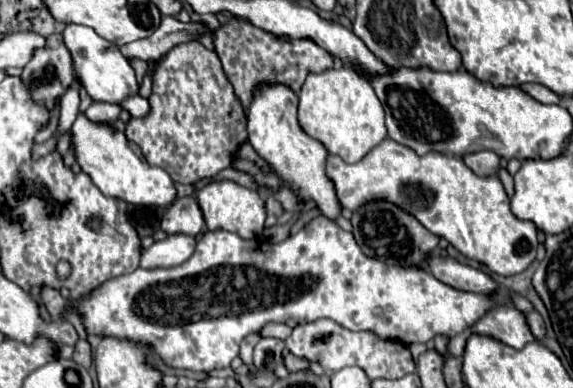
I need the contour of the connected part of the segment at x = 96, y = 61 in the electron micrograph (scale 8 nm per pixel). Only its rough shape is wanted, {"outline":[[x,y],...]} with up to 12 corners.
{"outline":[[67,24],[75,74],[95,102],[139,94],[135,70],[93,28]]}

